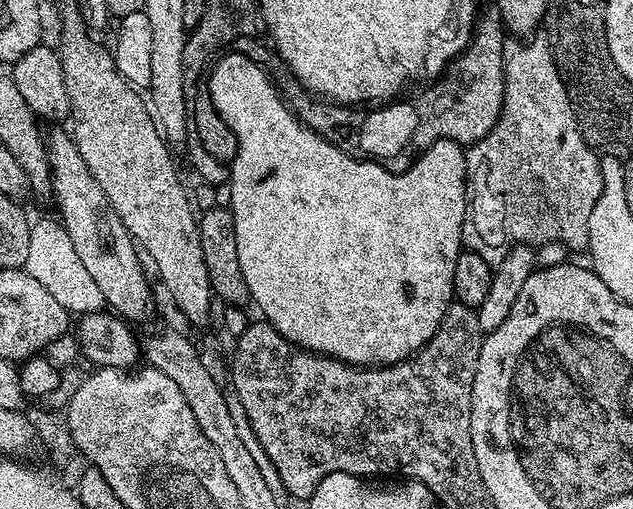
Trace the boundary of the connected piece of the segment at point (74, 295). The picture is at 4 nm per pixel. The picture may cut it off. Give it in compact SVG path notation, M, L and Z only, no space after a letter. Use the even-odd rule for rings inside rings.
M44 218L41 222L33 221L30 225L30 248L26 251L26 260L23 269L27 270L62 308L68 310L69 315L83 316L94 314L105 309L106 303L102 292L98 289L98 284L94 284L94 279L90 272L82 264L78 252L74 252L74 244L70 244L70 236L66 228L56 220Z

